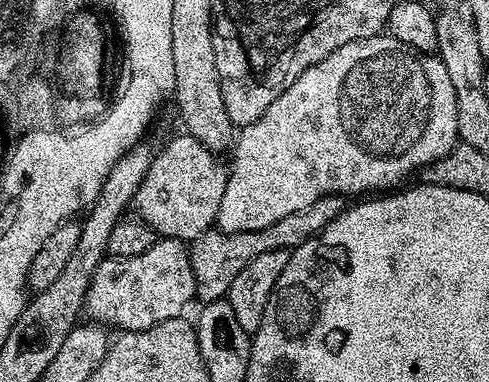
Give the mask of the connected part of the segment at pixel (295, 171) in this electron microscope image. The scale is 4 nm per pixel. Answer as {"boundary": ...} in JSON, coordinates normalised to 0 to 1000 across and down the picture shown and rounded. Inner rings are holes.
{"boundary":[[[779,89],[740,99],[724,110],[708,110],[683,141],[658,152],[634,183],[626,183],[593,223],[517,325],[501,325],[489,338],[472,390],[470,448],[462,476],[462,508],[454,508],[454,539],[442,563],[440,594],[454,607],[501,607],[503,602],[536,602],[536,592],[560,592],[569,571],[585,571],[585,560],[601,560],[609,550],[630,545],[634,529],[650,529],[661,513],[701,513],[736,518],[746,508],[777,508],[787,497],[808,495],[824,484],[834,458],[857,453],[859,442],[883,429],[896,414],[920,403],[920,393],[937,372],[937,288],[928,257],[928,225],[920,217],[920,194],[912,194],[912,173],[900,160],[898,144],[849,136],[814,110],[798,92]]]}

